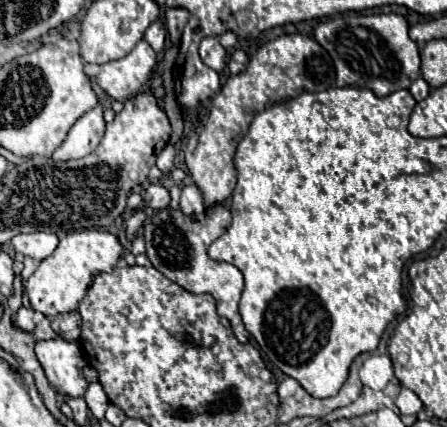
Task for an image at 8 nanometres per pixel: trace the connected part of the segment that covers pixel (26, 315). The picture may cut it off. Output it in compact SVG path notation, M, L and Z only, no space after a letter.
M20 307L20 311L18 311L18 315L16 315L16 325L22 329L22 331L34 331L34 321L32 321L32 309L24 309L24 307Z

